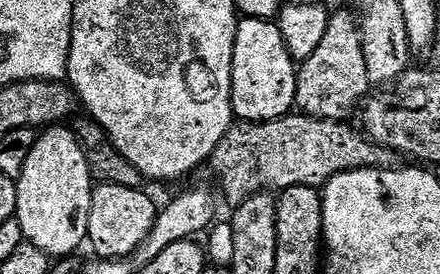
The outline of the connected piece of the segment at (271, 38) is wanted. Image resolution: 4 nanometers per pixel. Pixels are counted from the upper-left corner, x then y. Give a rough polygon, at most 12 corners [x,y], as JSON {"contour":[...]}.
{"contour":[[243,18],[232,53],[235,120],[284,118],[298,67],[277,22]]}

